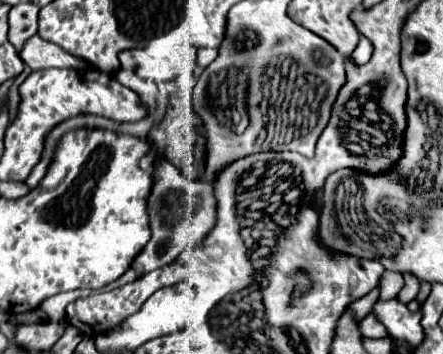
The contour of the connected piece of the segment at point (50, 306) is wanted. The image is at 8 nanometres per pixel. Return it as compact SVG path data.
M76 289L76 291L66 291L66 293L58 293L58 295L52 295L48 299L42 301L40 305L40 311L44 311L50 319L56 319L56 321L62 321L64 319L64 309L70 301L78 299L78 297L86 297L86 289Z

